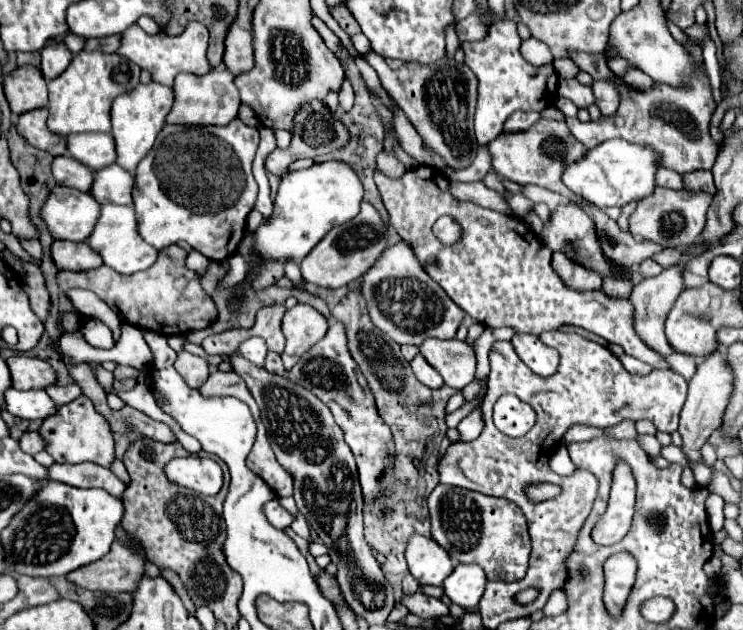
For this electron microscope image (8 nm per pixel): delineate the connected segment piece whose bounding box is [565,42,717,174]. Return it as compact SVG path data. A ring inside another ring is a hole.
M683 42L683 46L687 48L695 64L695 72L687 82L683 82L681 86L667 86L655 82L649 90L635 90L627 84L619 84L621 102L617 114L611 118L599 118L595 122L591 120L587 124L579 122L577 118L567 118L565 124L569 126L571 134L589 150L611 138L623 138L633 144L651 146L659 154L661 164L679 174L711 170L717 158L717 144L711 140L709 124L717 104L713 100L711 82L703 66L701 48L693 42Z

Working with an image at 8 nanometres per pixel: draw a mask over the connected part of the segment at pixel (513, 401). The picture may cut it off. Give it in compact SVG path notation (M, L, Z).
M505 394L497 400L493 412L495 426L507 436L523 436L535 424L535 410L529 404L523 404L519 398Z

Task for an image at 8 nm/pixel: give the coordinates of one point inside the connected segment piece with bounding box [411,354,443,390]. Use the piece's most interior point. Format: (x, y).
(425, 374)

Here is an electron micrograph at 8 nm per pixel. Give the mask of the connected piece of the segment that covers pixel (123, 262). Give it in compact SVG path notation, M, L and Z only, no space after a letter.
M103 204L101 206L101 218L95 226L93 234L89 236L89 246L101 254L103 264L117 270L119 274L135 274L141 270L147 270L151 264L155 264L159 250L155 250L151 244L147 244L139 232L137 232L137 218L135 210L131 206L115 206L115 204Z

